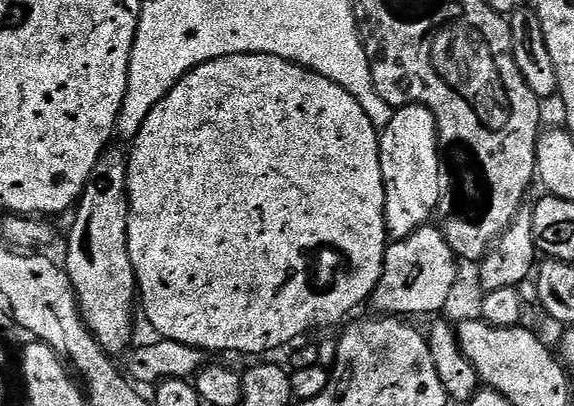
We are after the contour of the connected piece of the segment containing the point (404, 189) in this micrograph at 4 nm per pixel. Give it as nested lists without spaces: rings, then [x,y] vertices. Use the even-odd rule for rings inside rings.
[[[421,103],[397,107],[390,117],[390,125],[383,127],[379,136],[382,181],[386,193],[386,229],[393,240],[405,239],[435,216],[442,190],[442,168],[440,150],[436,144],[434,113]]]

